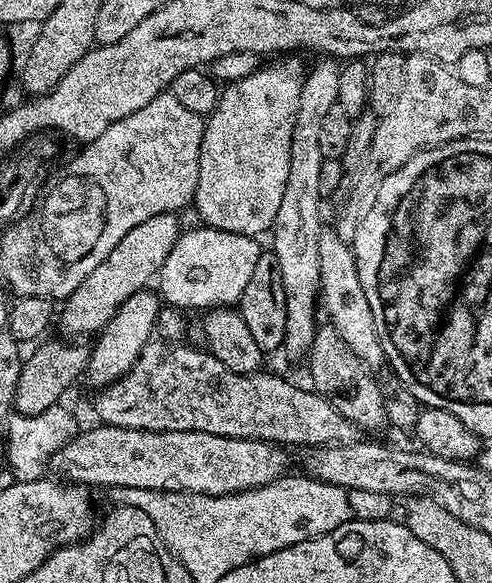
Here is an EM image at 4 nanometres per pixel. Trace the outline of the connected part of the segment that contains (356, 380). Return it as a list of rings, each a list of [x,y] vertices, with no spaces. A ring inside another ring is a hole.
[[[331,324],[318,325],[313,343],[307,353],[309,360],[309,378],[312,389],[322,394],[335,409],[351,424],[355,424],[358,431],[377,430],[386,425],[385,399],[379,383],[373,379],[374,371],[366,366],[355,352],[347,346],[347,340],[339,336],[339,332]]]

